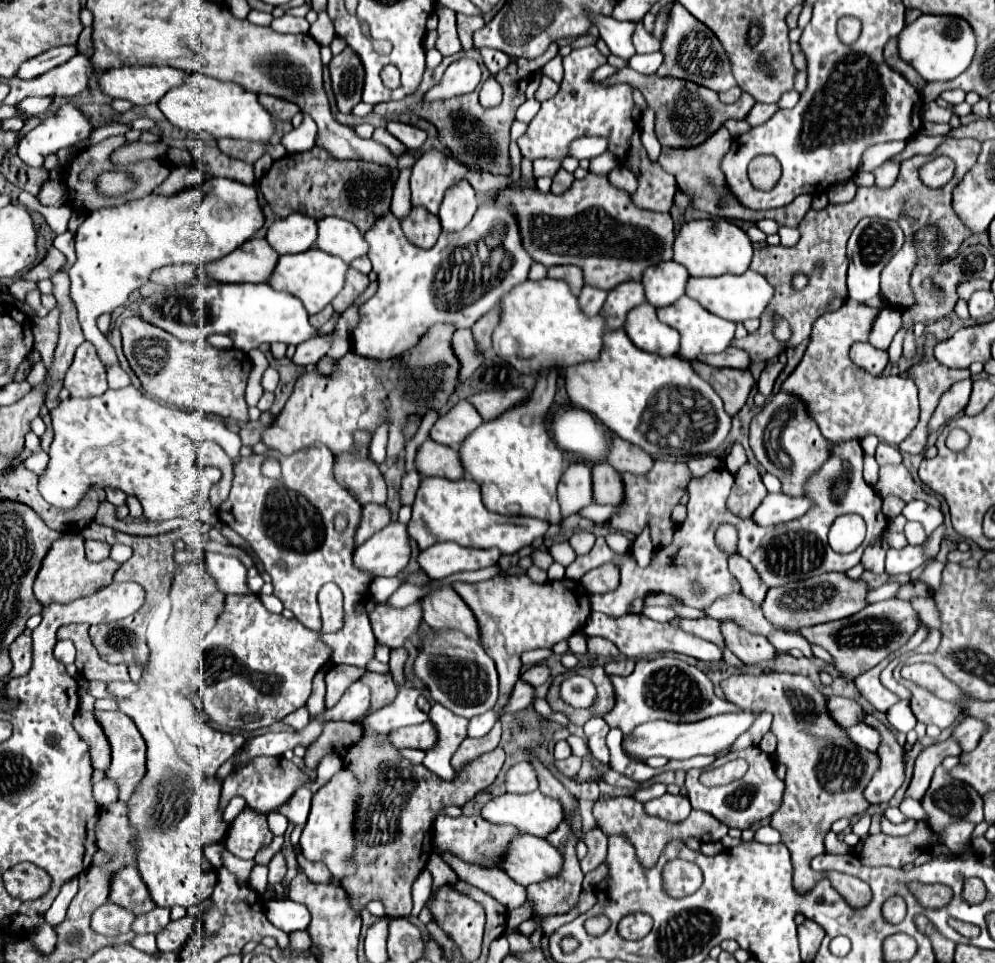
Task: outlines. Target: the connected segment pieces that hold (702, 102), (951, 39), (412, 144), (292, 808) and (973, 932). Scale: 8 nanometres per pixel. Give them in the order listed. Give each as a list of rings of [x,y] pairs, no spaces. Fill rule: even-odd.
[[[623,67],[617,75],[605,79],[603,83],[631,83],[637,87],[647,99],[649,107],[655,111],[655,135],[661,145],[667,147],[695,147],[711,137],[727,119],[745,119],[745,115],[755,105],[755,99],[749,93],[743,93],[739,101],[725,105],[719,101],[717,93],[695,85],[693,81],[683,81],[677,77],[659,77],[659,75],[643,75],[633,71],[631,67]]]
[[[921,15],[897,37],[899,57],[909,63],[925,81],[949,81],[961,75],[975,55],[975,33],[961,17]]]
[[[389,121],[387,131],[391,131],[393,137],[397,137],[403,145],[407,145],[407,149],[419,149],[427,137],[425,131],[401,121]]]
[[[299,787],[295,791],[295,797],[291,797],[291,801],[287,801],[287,805],[279,809],[279,813],[285,815],[287,821],[293,825],[305,825],[309,807],[311,807],[311,791],[305,787]]]
[[[951,919],[951,921],[949,921],[949,925],[951,925],[951,927],[955,927],[961,935],[965,935],[965,937],[969,937],[969,939],[979,935],[979,927],[977,927],[977,925],[963,923],[963,921],[959,921],[959,919]]]

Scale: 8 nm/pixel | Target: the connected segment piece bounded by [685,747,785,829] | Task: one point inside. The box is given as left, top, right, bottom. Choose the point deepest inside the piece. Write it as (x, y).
(758, 795)

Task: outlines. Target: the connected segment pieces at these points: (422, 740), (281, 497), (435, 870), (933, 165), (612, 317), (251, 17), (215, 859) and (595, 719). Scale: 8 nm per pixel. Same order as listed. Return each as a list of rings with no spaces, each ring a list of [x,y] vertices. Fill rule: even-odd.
[[[425,721],[421,725],[415,725],[415,727],[401,727],[401,729],[395,729],[389,733],[389,739],[391,743],[397,747],[397,749],[423,749],[423,751],[429,751],[435,741],[437,741],[437,731],[435,727],[431,725],[431,721]]]
[[[313,445],[293,455],[279,451],[267,451],[263,455],[251,453],[233,467],[233,483],[229,497],[219,507],[221,523],[239,533],[263,561],[265,571],[273,579],[275,595],[283,607],[309,629],[321,631],[321,615],[317,605],[319,589],[333,581],[345,595],[343,627],[337,633],[322,634],[331,649],[333,663],[351,663],[365,667],[374,658],[376,639],[369,617],[355,615],[355,605],[367,595],[371,575],[353,567],[353,533],[361,521],[361,505],[343,489],[333,477],[333,453],[325,445]],[[265,457],[277,457],[283,469],[281,479],[267,479],[261,475],[261,463]],[[335,515],[347,517],[345,531],[335,531]],[[283,563],[285,567],[279,567]]]
[[[435,853],[429,857],[427,869],[429,869],[431,875],[433,875],[433,891],[431,891],[431,897],[433,897],[433,893],[439,889],[439,885],[451,883],[449,879],[457,879],[455,871],[453,871],[449,865],[445,865],[443,861],[439,861],[439,855],[435,855]]]
[[[937,157],[923,165],[921,179],[929,187],[941,187],[953,177],[953,161],[949,157]]]
[[[627,281],[607,293],[607,305],[603,305],[599,315],[607,317],[607,329],[615,331],[623,327],[627,313],[641,303],[645,303],[643,285],[639,281]]]
[[[252,9],[247,16],[247,20],[255,25],[269,25],[273,21],[273,15]]]
[[[209,845],[209,847],[205,849],[205,857],[211,861],[211,865],[213,865],[215,869],[219,869],[219,867],[223,865],[223,861],[221,861],[221,853],[223,853],[221,845]]]
[[[593,715],[593,717],[583,725],[583,729],[585,729],[585,737],[587,737],[587,745],[589,745],[589,749],[591,749],[591,755],[593,755],[599,763],[609,765],[609,749],[607,749],[607,745],[605,745],[605,735],[607,735],[609,727],[605,725],[603,717]]]

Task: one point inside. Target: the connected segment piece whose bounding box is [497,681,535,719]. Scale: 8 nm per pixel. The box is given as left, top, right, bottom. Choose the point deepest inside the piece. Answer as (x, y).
(521, 697)

